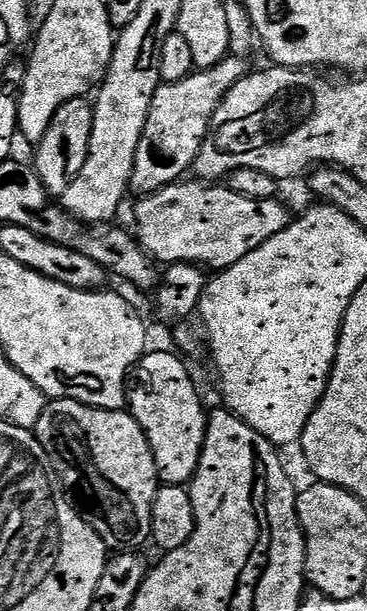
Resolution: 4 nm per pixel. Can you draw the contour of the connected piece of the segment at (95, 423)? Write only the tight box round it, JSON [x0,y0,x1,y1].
[35,399,159,553]

